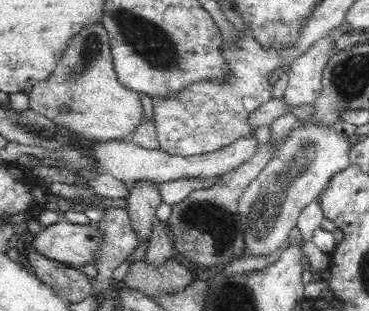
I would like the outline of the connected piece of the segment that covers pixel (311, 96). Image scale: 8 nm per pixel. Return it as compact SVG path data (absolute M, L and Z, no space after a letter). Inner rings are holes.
M324 38L316 42L306 53L297 57L289 72L287 89L283 100L292 107L313 105L322 92L322 77L327 61L338 51L331 50L333 39Z

